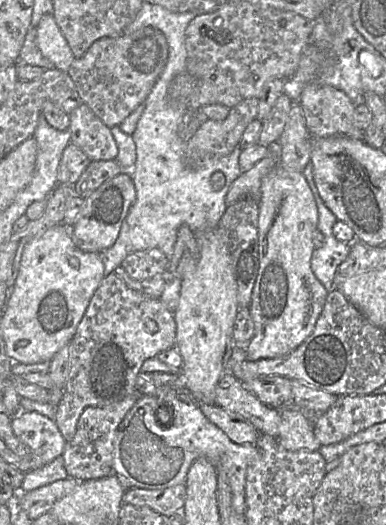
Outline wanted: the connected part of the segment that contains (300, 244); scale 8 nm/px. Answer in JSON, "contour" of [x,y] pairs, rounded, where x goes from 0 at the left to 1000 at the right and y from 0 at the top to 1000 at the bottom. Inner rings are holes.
{"contour":[[[723,312],[681,339],[671,366],[671,510],[645,581],[658,613],[658,636],[635,657],[640,686],[731,680],[764,667],[813,629],[850,562],[850,552],[806,512],[806,490],[816,474],[811,448],[821,429],[819,383],[785,330],[746,324]]]}

